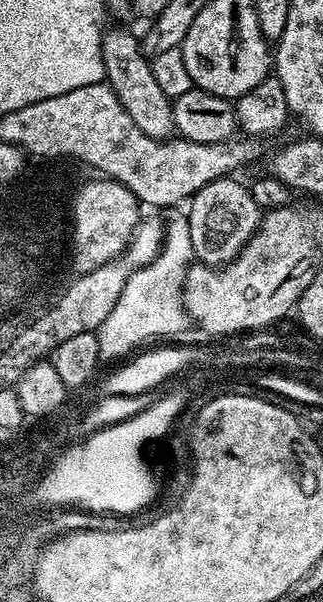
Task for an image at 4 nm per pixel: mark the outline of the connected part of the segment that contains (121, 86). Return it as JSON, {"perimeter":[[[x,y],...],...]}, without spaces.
{"perimeter":[[[107,28],[102,36],[101,57],[105,65],[105,80],[125,112],[136,122],[136,127],[153,139],[169,138],[175,132],[173,104],[161,87],[152,69],[153,64],[143,54],[139,38],[122,29]]]}

